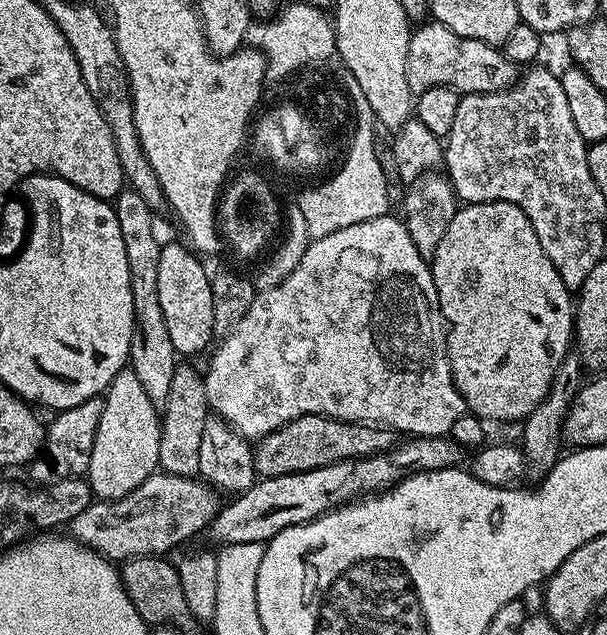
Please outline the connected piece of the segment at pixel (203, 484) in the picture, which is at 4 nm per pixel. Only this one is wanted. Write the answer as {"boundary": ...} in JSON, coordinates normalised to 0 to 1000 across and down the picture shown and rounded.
{"boundary":[[[257,742],[249,746],[232,767],[226,767],[213,780],[191,789],[158,787],[127,817],[120,817],[114,828],[115,844],[145,858],[148,865],[165,871],[185,887],[216,883],[221,877],[259,877],[275,874],[280,865],[301,858],[320,839],[328,839],[346,828],[348,820],[364,800],[364,789],[356,772],[349,770],[339,757],[321,751],[300,751],[283,745]]]}

